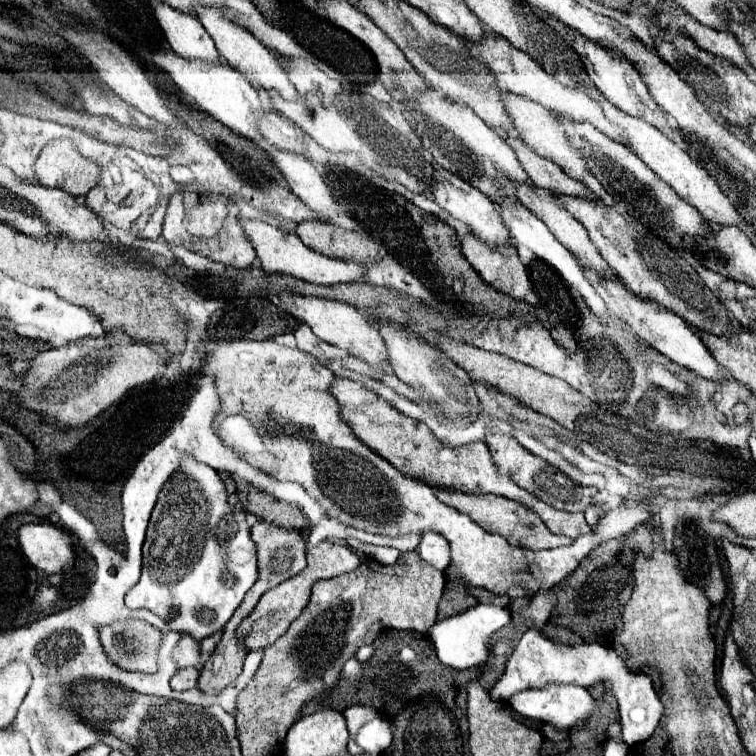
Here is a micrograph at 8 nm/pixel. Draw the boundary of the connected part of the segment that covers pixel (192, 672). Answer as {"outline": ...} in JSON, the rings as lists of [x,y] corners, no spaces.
{"outline":[[[195,667],[181,669],[171,677],[171,689],[175,689],[175,691],[193,689],[197,685],[197,677],[199,677],[199,671]]]}

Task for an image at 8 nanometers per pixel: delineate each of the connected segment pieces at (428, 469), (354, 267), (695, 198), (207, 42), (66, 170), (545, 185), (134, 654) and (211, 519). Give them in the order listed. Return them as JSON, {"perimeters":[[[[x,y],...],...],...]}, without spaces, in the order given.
{"perimeters":[[[[335,379],[329,387],[329,393],[337,399],[339,409],[341,409],[341,419],[351,427],[353,435],[361,443],[365,443],[371,451],[375,449],[377,455],[381,455],[391,465],[395,465],[395,469],[399,469],[403,475],[423,481],[425,485],[435,487],[435,489],[477,493],[477,495],[491,493],[491,495],[507,497],[511,501],[519,501],[521,505],[529,507],[535,515],[539,515],[541,521],[547,525],[547,529],[557,535],[567,535],[567,537],[575,539],[575,537],[579,537],[579,533],[587,533],[587,529],[591,529],[587,525],[583,513],[559,511],[559,509],[539,501],[533,493],[515,485],[507,475],[501,475],[497,465],[491,461],[491,455],[489,455],[489,449],[485,443],[475,443],[465,449],[449,449],[447,445],[439,443],[421,421],[401,415],[389,403],[379,399],[375,393],[371,393],[363,385],[347,381],[347,379]]],[[[243,221],[243,229],[247,239],[251,241],[257,259],[261,261],[261,267],[265,273],[281,273],[291,275],[295,279],[317,283],[317,285],[337,285],[337,283],[351,283],[359,281],[363,275],[363,265],[353,261],[335,261],[331,257],[323,257],[321,253],[315,253],[313,249],[307,249],[295,233],[283,233],[281,229],[271,227],[263,221]]],[[[587,83],[587,85],[585,85],[585,91],[587,91],[589,97],[593,97],[593,99],[603,107],[607,119],[611,119],[613,123],[617,123],[617,125],[627,133],[627,137],[629,137],[629,141],[631,141],[631,147],[633,147],[633,151],[641,157],[641,161],[643,161],[647,167],[651,167],[665,183],[669,183],[681,199],[685,199],[687,203],[691,203],[695,209],[699,209],[699,213],[701,213],[709,223],[717,223],[719,227],[729,227],[729,225],[739,227],[739,229],[745,231],[751,239],[755,239],[755,229],[753,229],[749,223],[745,223],[745,217],[735,209],[735,205],[729,201],[729,197],[719,189],[719,185],[715,183],[715,179],[713,179],[701,165],[697,165],[697,163],[689,157],[689,153],[681,151],[671,139],[667,139],[663,133],[659,133],[659,131],[657,131],[653,125],[649,125],[647,121],[639,121],[637,117],[627,117],[627,113],[619,113],[619,109],[615,109],[601,93],[593,87],[593,83]]],[[[159,3],[157,7],[157,21],[171,45],[171,49],[189,61],[203,61],[209,65],[215,65],[219,61],[219,53],[209,37],[209,33],[203,29],[203,25],[187,15],[171,9],[169,5]]],[[[61,141],[51,143],[41,151],[33,171],[39,185],[63,189],[71,197],[79,197],[95,187],[99,167],[83,159],[69,143]]],[[[507,137],[507,143],[515,149],[515,153],[519,157],[519,163],[523,165],[523,169],[527,171],[527,175],[531,177],[531,181],[539,189],[545,189],[551,195],[555,193],[555,195],[571,195],[571,197],[585,197],[585,199],[589,197],[589,201],[599,199],[583,183],[567,177],[555,163],[551,163],[545,157],[533,153],[521,139]]],[[[123,621],[99,629],[103,649],[123,669],[153,673],[157,671],[157,647],[161,633],[143,621]]],[[[187,457],[173,479],[169,479],[153,509],[147,539],[143,543],[143,573],[139,583],[127,593],[129,609],[149,609],[161,617],[171,631],[191,635],[203,641],[219,633],[231,619],[243,595],[257,581],[257,551],[247,529],[245,513],[239,507],[227,505],[227,493],[221,477],[207,465],[199,465]]]]}

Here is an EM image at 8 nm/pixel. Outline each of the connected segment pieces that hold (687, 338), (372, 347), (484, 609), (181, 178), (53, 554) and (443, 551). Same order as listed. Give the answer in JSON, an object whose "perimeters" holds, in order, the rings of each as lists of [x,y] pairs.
{"perimeters":[[[[585,269],[587,279],[591,281],[591,285],[597,289],[597,293],[603,297],[603,301],[607,303],[607,307],[611,309],[611,313],[615,313],[617,317],[621,317],[625,323],[631,325],[631,329],[653,349],[657,349],[659,353],[663,353],[665,357],[669,357],[673,363],[697,373],[703,379],[715,381],[715,383],[725,383],[727,379],[727,371],[715,361],[715,357],[711,357],[711,353],[705,349],[703,341],[699,335],[695,335],[695,331],[677,315],[659,309],[653,301],[641,299],[635,293],[627,291],[619,281],[607,279],[607,277],[599,277],[597,273]]],[[[283,293],[283,295],[279,295],[279,299],[289,307],[289,313],[295,319],[299,319],[301,323],[307,323],[311,327],[311,331],[321,341],[327,341],[327,343],[331,343],[339,349],[345,349],[347,353],[365,361],[367,365],[371,365],[377,371],[387,367],[387,363],[389,363],[387,347],[383,345],[383,339],[381,339],[379,331],[355,307],[339,303],[339,301],[319,299],[319,297],[295,297],[291,293]]],[[[475,605],[471,609],[467,609],[461,615],[455,617],[447,617],[443,621],[437,621],[431,629],[431,641],[435,645],[437,657],[445,667],[451,667],[455,671],[463,671],[463,669],[471,669],[475,665],[483,665],[489,657],[489,639],[491,635],[501,629],[503,625],[507,625],[511,621],[511,615],[507,609],[503,607],[495,607],[495,605]]],[[[183,165],[171,167],[171,177],[173,177],[173,181],[175,181],[177,185],[191,185],[191,183],[195,181],[193,173],[189,171],[189,167],[183,167]]],[[[27,523],[19,529],[19,545],[29,563],[45,573],[69,569],[75,561],[71,535],[53,523]]],[[[425,533],[419,547],[417,547],[417,553],[423,561],[431,563],[433,567],[437,567],[439,571],[445,571],[449,567],[449,545],[445,543],[443,537],[435,535],[435,533]]]]}

